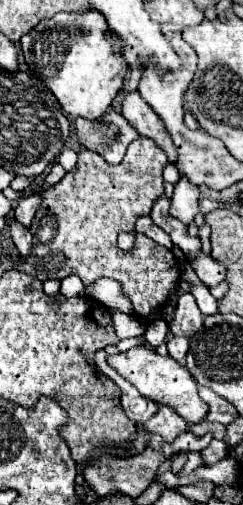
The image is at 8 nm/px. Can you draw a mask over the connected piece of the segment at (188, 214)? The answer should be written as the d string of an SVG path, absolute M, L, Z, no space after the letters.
M180 177L180 181L174 185L174 193L170 199L170 217L180 219L182 223L194 221L198 211L198 187L192 185L186 177Z

